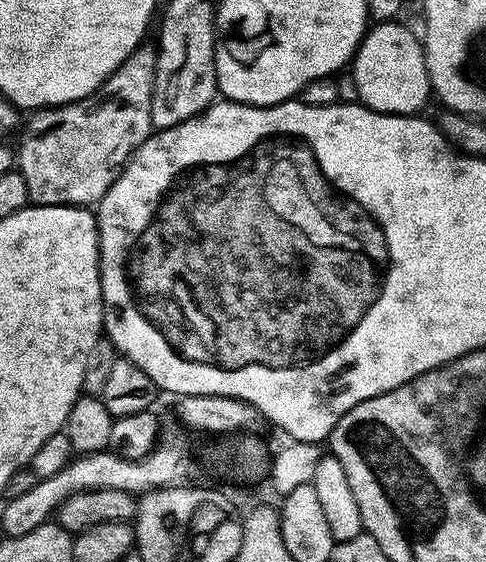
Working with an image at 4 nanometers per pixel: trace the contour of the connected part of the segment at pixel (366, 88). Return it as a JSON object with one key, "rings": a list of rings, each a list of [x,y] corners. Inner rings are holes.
{"rings":[[[376,22],[365,31],[364,39],[360,41],[360,47],[356,50],[356,55],[350,64],[350,75],[356,79],[358,86],[358,94],[365,108],[372,108],[375,112],[388,112],[391,116],[410,116],[421,111],[420,107],[427,102],[428,96],[430,100],[430,93],[432,92],[432,83],[428,77],[428,66],[426,58],[424,57],[424,46],[419,35],[416,36],[407,28],[406,25],[400,24],[401,22]]]}

